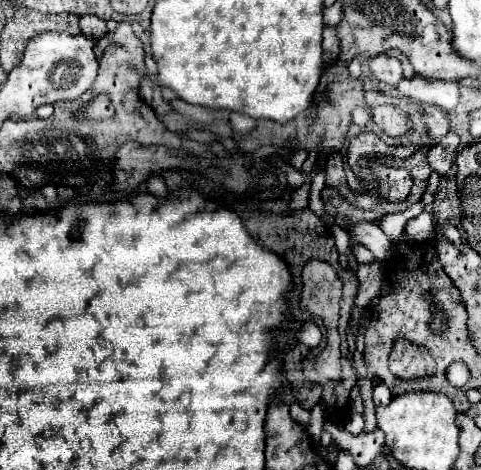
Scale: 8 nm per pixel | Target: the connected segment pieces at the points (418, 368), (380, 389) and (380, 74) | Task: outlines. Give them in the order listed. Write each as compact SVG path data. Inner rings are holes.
M399 339L389 357L389 367L401 379L421 379L433 373L435 361L425 347ZM409 347L411 347L411 353L409 353Z
M379 383L379 385L373 387L373 403L375 403L375 407L389 405L391 399L393 399L393 395L391 395L391 391L389 391L389 387L385 383Z
M375 55L375 57L369 57L365 61L371 69L371 75L381 81L381 83L387 83L391 87L395 87L399 81L401 81L401 63L399 59L395 57L387 57L387 55Z

